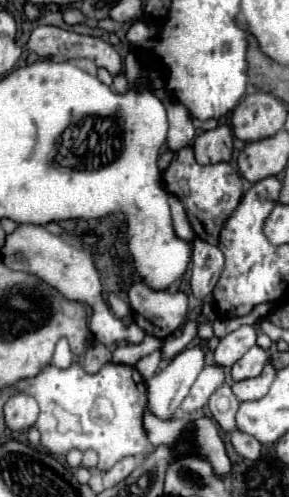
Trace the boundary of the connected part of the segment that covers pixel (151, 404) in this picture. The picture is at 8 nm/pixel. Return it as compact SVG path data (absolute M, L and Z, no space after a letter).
M191 346L177 354L161 372L147 380L147 410L159 418L169 420L189 394L191 384L197 380L205 366L205 352Z

